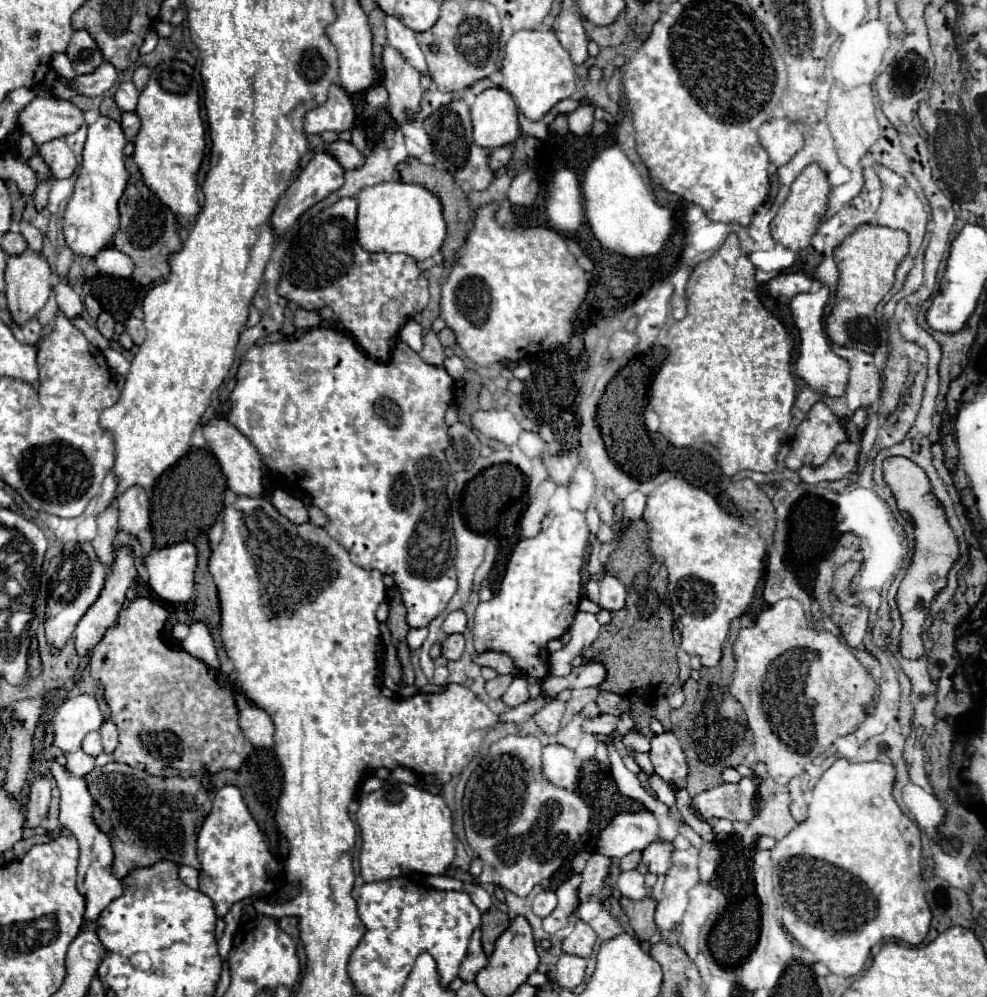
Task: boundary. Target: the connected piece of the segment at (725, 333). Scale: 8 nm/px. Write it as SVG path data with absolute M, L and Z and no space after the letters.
M731 233L727 237L727 243L721 245L721 249L717 253L713 253L709 259L701 261L693 273L691 273L691 279L687 283L687 289L685 289L685 295L687 295L687 315L683 321L679 323L673 323L671 329L669 329L669 337L671 337L671 347L669 347L669 357L667 357L667 363L663 363L663 367L659 369L659 373L655 375L653 379L653 385L651 385L651 407L655 409L655 413L659 415L661 419L661 427L659 427L659 433L675 447L693 447L693 449L699 449L703 451L705 455L709 455L715 463L721 468L723 475L735 475L743 469L751 469L751 471L761 471L761 473L769 473L775 469L775 457L779 453L779 447L785 439L785 433L787 433L787 427L791 423L791 409L793 409L793 403L795 403L795 379L793 379L793 373L791 373L791 347L793 347L793 341L787 333L787 329L784 324L775 319L759 301L757 297L757 283L755 283L755 265L749 261L747 253L741 249L739 245L739 239L735 233Z

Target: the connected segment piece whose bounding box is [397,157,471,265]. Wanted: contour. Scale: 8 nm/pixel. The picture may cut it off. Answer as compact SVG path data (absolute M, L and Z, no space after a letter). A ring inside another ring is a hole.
M413 157L403 161L403 163L399 163L397 165L397 173L399 173L401 181L419 183L419 185L427 187L429 191L433 191L441 199L443 215L445 215L445 221L447 221L447 239L445 239L445 243L441 247L441 253L445 257L445 265L451 265L455 261L455 251L465 241L465 227L471 223L471 205L469 205L467 195L463 193L463 189L455 183L455 179L447 171L441 171L441 169L437 169L433 165L425 165L425 163L421 163L419 159L413 159Z

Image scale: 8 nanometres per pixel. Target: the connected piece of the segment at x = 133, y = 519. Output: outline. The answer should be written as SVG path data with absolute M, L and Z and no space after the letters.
M139 485L123 491L117 497L119 505L119 527L131 535L137 535L141 529L149 527L149 497L147 491Z

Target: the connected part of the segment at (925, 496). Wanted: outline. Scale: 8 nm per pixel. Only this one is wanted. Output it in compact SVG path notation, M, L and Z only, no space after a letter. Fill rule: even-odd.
M889 457L883 463L883 473L885 473L885 483L891 487L897 499L899 511L907 513L915 525L915 555L897 591L897 605L903 619L899 651L907 659L921 659L925 653L921 641L923 621L929 615L931 603L947 585L947 573L959 559L959 545L953 529L949 527L947 515L943 513L943 507L939 505L939 501L935 501L935 495L931 493L929 477L923 473L923 469L919 469L919 465L907 461L905 457Z

